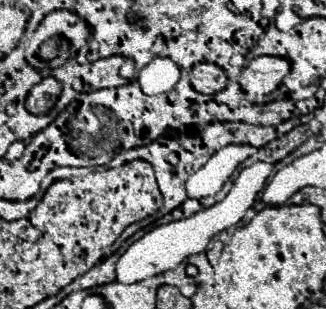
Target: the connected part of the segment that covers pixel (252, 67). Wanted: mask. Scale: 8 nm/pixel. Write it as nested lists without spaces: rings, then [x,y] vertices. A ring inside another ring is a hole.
[[[254,56],[240,68],[238,84],[244,92],[254,96],[270,94],[282,86],[284,76],[290,70],[290,62],[276,56]]]

